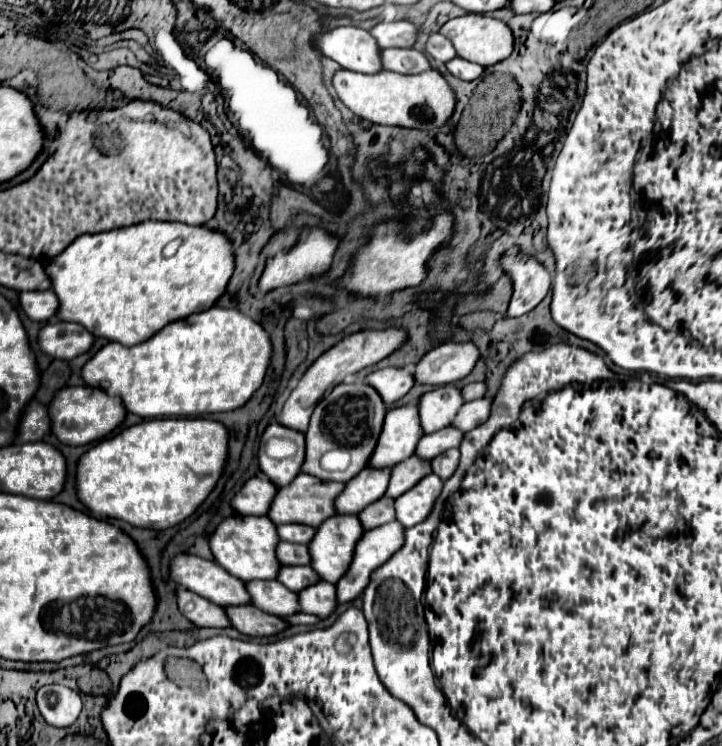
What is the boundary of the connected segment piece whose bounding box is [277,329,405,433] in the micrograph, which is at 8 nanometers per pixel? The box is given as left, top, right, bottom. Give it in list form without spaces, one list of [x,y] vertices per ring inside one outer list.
[[[371,329],[371,331],[361,331],[361,333],[355,333],[355,335],[351,335],[351,337],[345,337],[341,343],[337,343],[335,347],[331,347],[329,351],[325,351],[325,353],[305,371],[305,375],[301,377],[301,381],[297,383],[297,387],[291,391],[289,399],[285,401],[281,413],[277,415],[279,425],[305,433],[305,431],[307,431],[307,425],[309,425],[309,417],[311,417],[315,405],[321,401],[323,395],[327,395],[329,391],[333,391],[335,385],[343,383],[343,379],[345,379],[347,375],[353,375],[353,373],[361,371],[363,367],[375,365],[377,361],[381,361],[381,359],[385,359],[387,355],[391,355],[391,351],[399,349],[403,341],[405,341],[405,333],[399,331],[399,329],[387,329],[387,331],[373,331],[373,329]]]

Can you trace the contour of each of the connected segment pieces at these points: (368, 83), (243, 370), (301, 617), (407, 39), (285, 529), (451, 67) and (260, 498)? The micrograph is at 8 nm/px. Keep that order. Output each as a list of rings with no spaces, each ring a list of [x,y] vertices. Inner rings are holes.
[[[339,69],[335,71],[331,85],[337,97],[345,103],[345,107],[349,107],[357,117],[379,125],[435,129],[447,123],[455,107],[455,93],[439,71],[423,71],[417,75],[379,71],[365,75],[357,71]]]
[[[211,307],[207,311],[171,321],[147,341],[123,347],[121,343],[107,343],[81,369],[85,385],[99,385],[107,381],[111,395],[123,401],[123,407],[139,417],[189,417],[219,411],[233,411],[249,401],[253,391],[263,383],[265,371],[271,363],[271,339],[259,323],[245,317],[237,309]]]
[[[295,613],[289,617],[281,617],[281,619],[289,625],[315,625],[315,623],[319,623],[317,615],[307,615],[307,613]]]
[[[381,21],[367,31],[379,47],[411,47],[415,41],[415,29],[417,27],[409,21]]]
[[[285,523],[277,525],[277,535],[281,541],[291,541],[291,543],[307,543],[315,535],[315,527],[309,525],[297,525],[297,523]]]
[[[459,57],[447,61],[445,67],[447,67],[447,71],[451,75],[455,75],[459,79],[465,79],[465,81],[477,79],[483,73],[483,69],[485,69],[485,67],[479,67],[477,63],[471,63],[471,61],[465,61],[465,59],[459,59]]]
[[[255,475],[243,483],[239,493],[231,499],[231,507],[239,515],[265,515],[275,491],[275,485],[267,477]]]

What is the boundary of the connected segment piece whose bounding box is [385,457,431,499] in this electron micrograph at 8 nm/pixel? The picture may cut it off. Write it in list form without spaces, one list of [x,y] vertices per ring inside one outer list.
[[[409,457],[403,463],[397,463],[395,467],[391,467],[391,479],[389,479],[389,487],[387,487],[385,495],[391,499],[397,499],[405,491],[409,491],[427,473],[431,473],[429,461]]]

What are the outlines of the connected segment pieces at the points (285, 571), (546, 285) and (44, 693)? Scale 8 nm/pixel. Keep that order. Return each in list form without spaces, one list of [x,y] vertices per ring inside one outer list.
[[[283,565],[283,567],[279,567],[277,581],[283,583],[291,591],[301,591],[307,585],[317,583],[319,577],[315,577],[311,567],[305,567],[305,565],[301,565],[301,567],[299,565]]]
[[[517,245],[509,247],[499,257],[499,265],[513,283],[507,317],[521,317],[533,311],[553,287],[553,277],[549,275],[545,265],[533,255],[521,253],[521,247]]]
[[[43,685],[35,699],[43,719],[53,727],[69,727],[75,723],[83,707],[79,693],[63,685]]]

